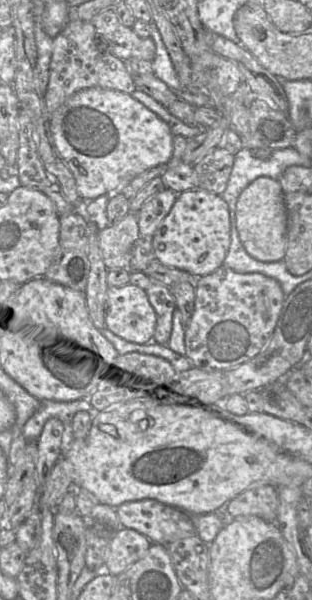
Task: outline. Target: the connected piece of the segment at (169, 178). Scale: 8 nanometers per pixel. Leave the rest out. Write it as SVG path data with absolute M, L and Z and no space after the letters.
M181 135L173 136L173 154L167 163L167 170L161 175L161 179L166 186L179 194L197 188L197 175L194 165L183 162L183 154L188 139Z

